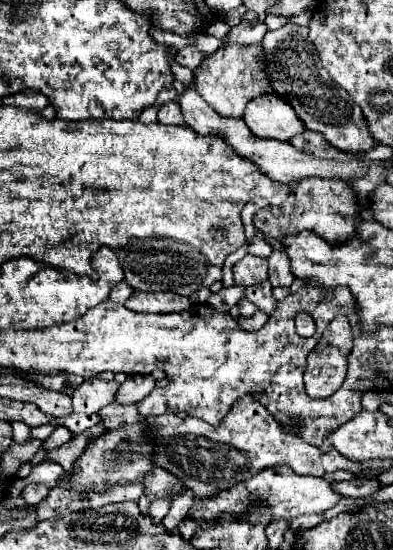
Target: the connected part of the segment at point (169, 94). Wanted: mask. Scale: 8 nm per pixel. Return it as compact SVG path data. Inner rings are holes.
M169 87L169 89L164 89L163 91L161 91L161 93L159 93L159 95L157 96L155 105L153 105L153 107L148 108L148 110L151 109L151 111L145 111L145 114L142 113L142 116L141 116L142 121L146 122L145 118L148 118L147 117L147 115L148 115L149 119L150 119L149 123L157 122L157 119L155 119L156 118L156 110L159 110L159 108L162 105L164 105L165 103L167 103L169 101L173 101L175 98L177 98L177 92L173 87ZM150 112L151 112L151 114L150 114Z

